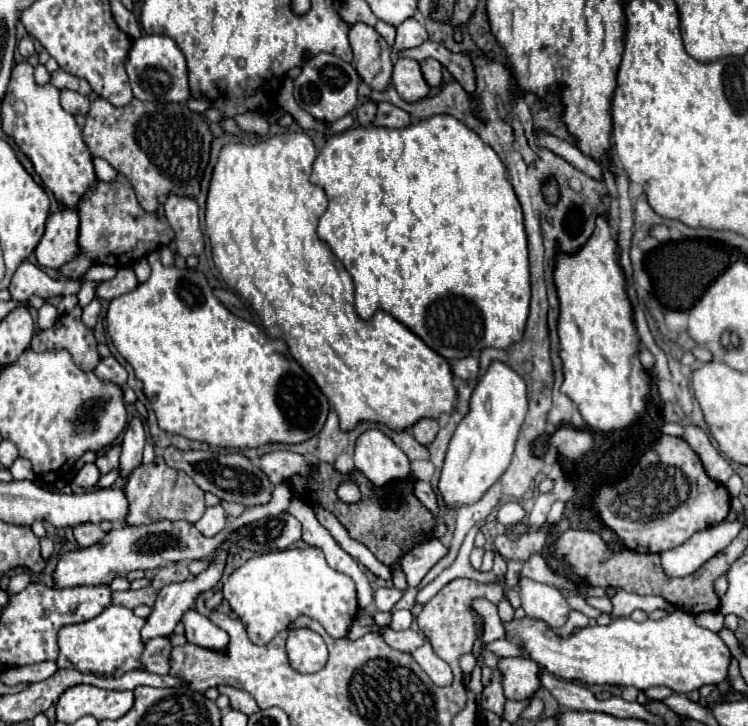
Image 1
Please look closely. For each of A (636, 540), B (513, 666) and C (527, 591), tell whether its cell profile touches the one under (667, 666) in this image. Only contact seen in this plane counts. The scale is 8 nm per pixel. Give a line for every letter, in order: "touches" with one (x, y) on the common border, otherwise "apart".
A: apart
B: touches (535, 661)
C: touches (540, 620)

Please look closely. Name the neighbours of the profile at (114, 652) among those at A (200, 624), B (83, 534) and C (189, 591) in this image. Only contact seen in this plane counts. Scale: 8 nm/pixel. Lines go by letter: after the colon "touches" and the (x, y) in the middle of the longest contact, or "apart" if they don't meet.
A: apart
B: apart
C: touches (140, 633)

